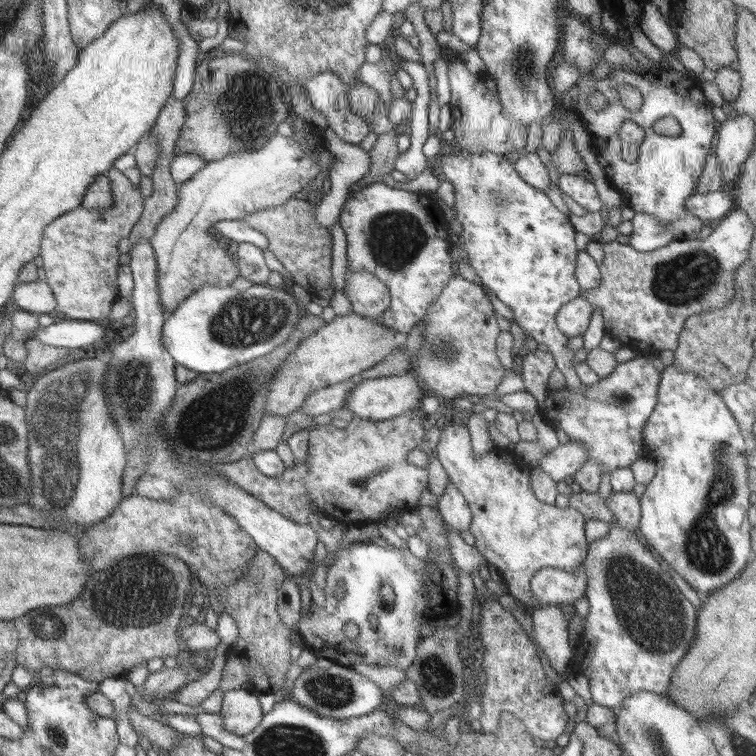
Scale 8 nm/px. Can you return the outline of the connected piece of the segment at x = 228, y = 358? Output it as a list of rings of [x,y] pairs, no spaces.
[[[203,286],[197,292],[193,292],[187,300],[179,304],[177,310],[167,314],[161,326],[163,334],[163,346],[175,358],[177,364],[195,370],[195,372],[223,372],[229,366],[235,364],[247,364],[253,358],[261,358],[265,354],[271,354],[277,346],[287,342],[291,334],[295,332],[295,326],[299,326],[299,312],[295,298],[291,290],[285,288],[269,288],[269,286],[249,286],[243,292],[235,292],[231,286],[215,288],[215,286]]]

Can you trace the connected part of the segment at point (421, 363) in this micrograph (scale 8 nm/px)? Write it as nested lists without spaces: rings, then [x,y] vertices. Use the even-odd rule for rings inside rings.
[[[453,276],[417,326],[421,328],[419,338],[423,344],[413,356],[413,368],[409,372],[423,384],[423,396],[441,396],[451,402],[465,396],[493,398],[507,368],[495,354],[501,332],[489,296],[481,286]]]

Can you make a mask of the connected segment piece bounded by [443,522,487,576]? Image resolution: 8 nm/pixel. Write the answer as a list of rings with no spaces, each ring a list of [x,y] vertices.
[[[443,522],[445,526],[445,540],[449,544],[449,550],[451,550],[451,558],[455,562],[455,566],[461,568],[463,574],[469,574],[479,570],[481,564],[487,566],[487,562],[483,560],[481,552],[475,548],[475,546],[467,546],[463,540],[461,540],[461,534],[457,534],[447,522]]]

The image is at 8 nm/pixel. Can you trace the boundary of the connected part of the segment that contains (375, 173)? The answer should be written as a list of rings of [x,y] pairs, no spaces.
[[[385,132],[385,134],[377,136],[377,142],[367,152],[369,158],[371,158],[369,172],[357,184],[353,184],[349,188],[349,194],[357,194],[359,190],[363,190],[363,188],[367,188],[375,182],[381,182],[383,176],[387,176],[389,172],[395,170],[393,162],[395,162],[395,158],[399,158],[397,138],[399,138],[399,132]]]

